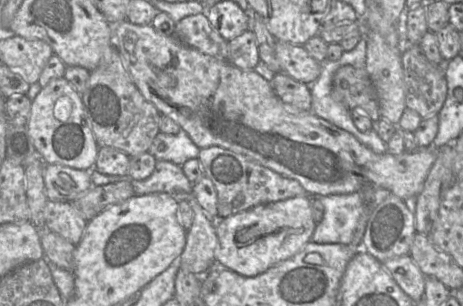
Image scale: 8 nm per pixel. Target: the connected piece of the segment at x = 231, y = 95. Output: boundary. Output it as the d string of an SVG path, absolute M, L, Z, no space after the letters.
M127 19L118 23L110 23L113 26L111 45L115 46L122 57L123 64L133 79L143 97L152 103L161 115L169 116L191 138L200 149L210 146L220 146L235 153L242 154L267 167L280 175L298 181L310 196L325 196L331 194L350 194L359 191L371 191L372 189L385 189L404 201L412 201L422 191L428 173L437 157L437 150L432 147L421 148L413 152L403 152L398 155L388 152L377 154L363 145L354 135L335 126L329 121L315 115L311 111L301 111L284 103L274 92L271 83L253 70L243 70L228 61L201 53L195 48L182 43L176 36L165 36L158 33L152 24L136 25Z

